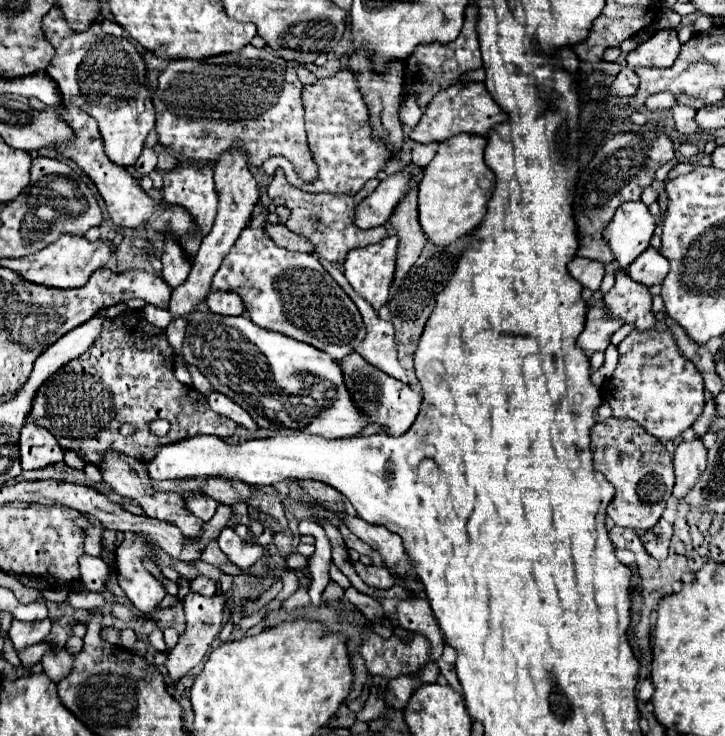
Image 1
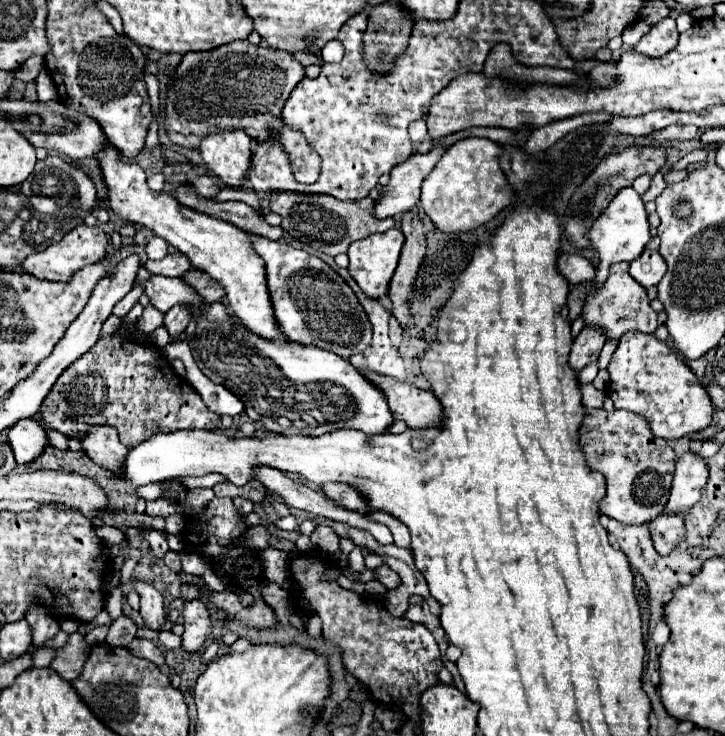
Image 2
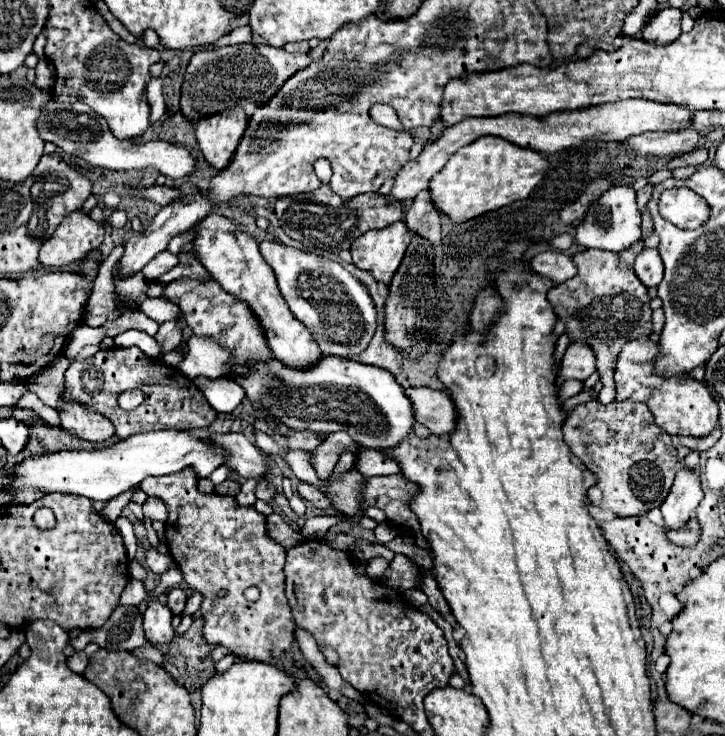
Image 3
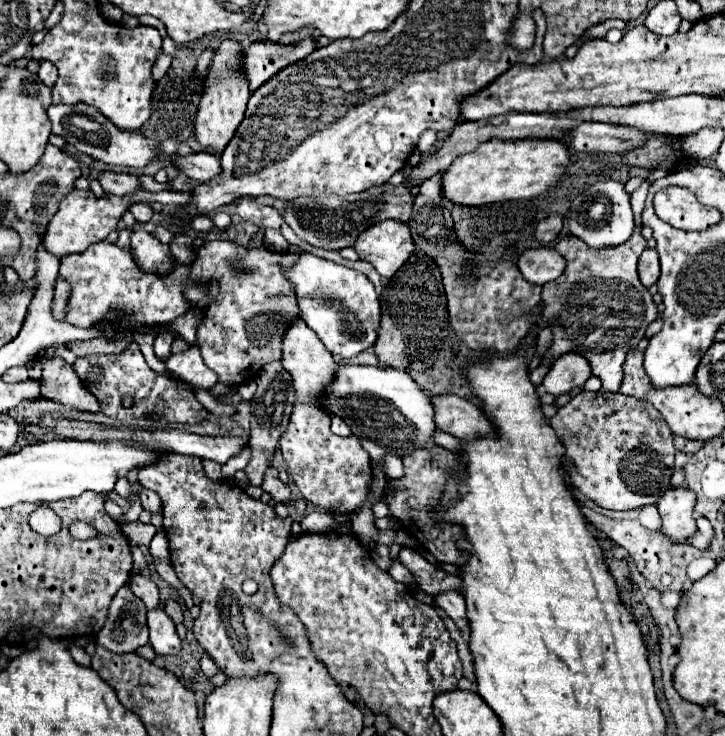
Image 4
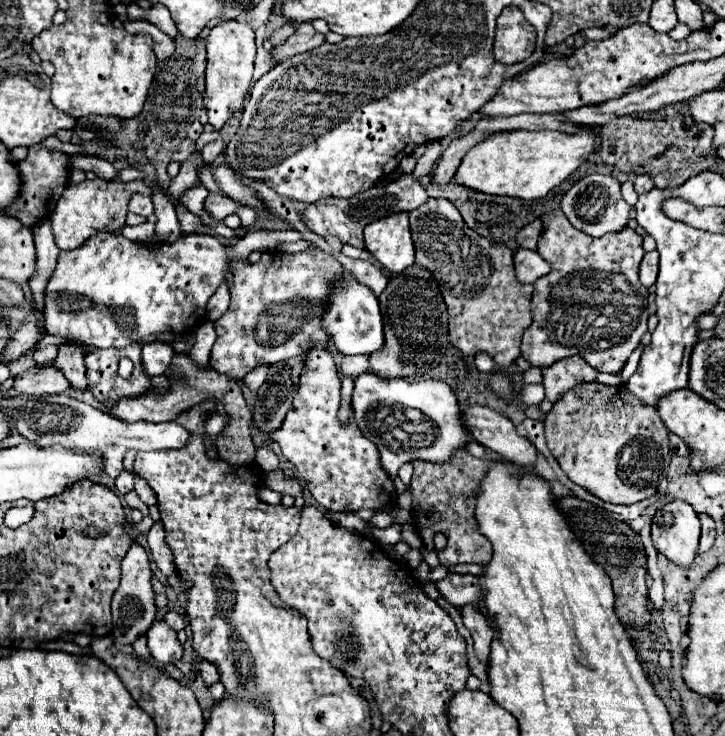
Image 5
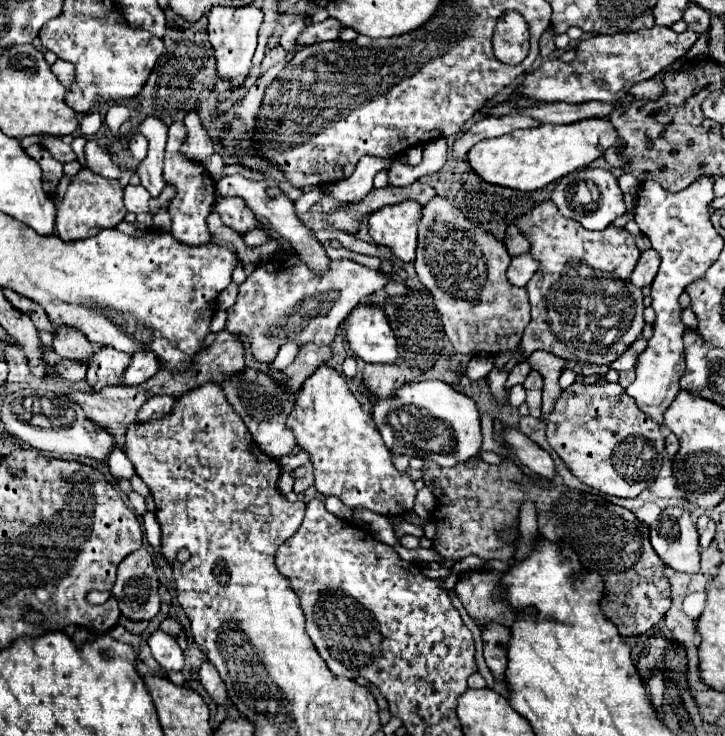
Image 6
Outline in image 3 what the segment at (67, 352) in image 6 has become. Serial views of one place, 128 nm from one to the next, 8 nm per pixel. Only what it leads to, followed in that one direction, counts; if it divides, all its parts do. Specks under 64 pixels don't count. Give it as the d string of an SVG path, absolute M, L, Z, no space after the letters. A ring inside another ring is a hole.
M58 356L52 364L48 364L48 368L44 368L44 372L36 372L36 376L32 376L32 380L28 380L28 390L34 392L44 404L56 408L58 400L60 400L60 392L62 392L62 384L64 384L64 372L70 366L70 360L64 356ZM64 400L62 404L64 404L64 410L60 410L62 428L68 434L94 444L102 444L112 436L116 436L116 430L110 424L110 420L100 416L98 412L92 412L90 408L80 408L78 404L68 404L68 400Z

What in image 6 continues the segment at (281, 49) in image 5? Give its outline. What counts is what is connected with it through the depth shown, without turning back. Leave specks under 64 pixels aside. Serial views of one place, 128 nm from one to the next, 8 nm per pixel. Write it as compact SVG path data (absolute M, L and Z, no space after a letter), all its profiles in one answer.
M328 18L320 24L312 24L312 26L306 26L296 44L298 46L312 46L312 44L318 44L318 42L326 42L326 40L338 40L338 34L340 34L340 26L336 26L336 20Z

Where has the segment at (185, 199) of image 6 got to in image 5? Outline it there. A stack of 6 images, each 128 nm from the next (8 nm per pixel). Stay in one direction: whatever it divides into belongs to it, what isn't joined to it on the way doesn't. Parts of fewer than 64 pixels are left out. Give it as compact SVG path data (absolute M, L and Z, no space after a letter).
M182 204L176 208L176 214L178 214L178 220L180 220L180 226L182 226L184 236L204 230L204 226L202 226L200 218L198 218L198 216L194 216L194 214L190 214L190 212L188 212L188 210L186 210Z

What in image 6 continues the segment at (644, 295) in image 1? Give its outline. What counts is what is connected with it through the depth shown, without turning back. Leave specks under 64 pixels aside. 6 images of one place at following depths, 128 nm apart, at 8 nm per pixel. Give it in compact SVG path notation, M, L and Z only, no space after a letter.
M554 202L538 204L532 212L528 212L528 216L520 216L516 226L526 232L532 244L530 254L540 260L536 276L532 276L526 286L532 306L532 320L522 336L522 354L528 358L536 350L546 350L554 356L582 362L598 362L600 356L602 364L610 364L610 360L616 360L622 352L626 352L644 328L644 294L630 282L630 274L640 258L634 236L630 236L626 228L618 226L608 226L602 232L588 232L576 224L576 220L562 216Z

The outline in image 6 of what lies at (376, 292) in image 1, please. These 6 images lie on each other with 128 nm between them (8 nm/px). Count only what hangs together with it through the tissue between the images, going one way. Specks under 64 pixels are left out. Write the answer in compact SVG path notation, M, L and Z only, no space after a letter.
M406 200L404 204L394 204L392 208L382 208L368 218L368 234L374 244L392 250L394 258L402 264L414 260L416 254L416 224L420 220L420 204Z

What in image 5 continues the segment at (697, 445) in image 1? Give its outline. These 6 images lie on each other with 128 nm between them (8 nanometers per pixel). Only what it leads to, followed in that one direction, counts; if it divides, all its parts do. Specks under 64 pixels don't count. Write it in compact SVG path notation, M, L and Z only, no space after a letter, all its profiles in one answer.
M684 500L664 504L652 520L654 548L668 560L690 566L700 538L700 520L694 508Z

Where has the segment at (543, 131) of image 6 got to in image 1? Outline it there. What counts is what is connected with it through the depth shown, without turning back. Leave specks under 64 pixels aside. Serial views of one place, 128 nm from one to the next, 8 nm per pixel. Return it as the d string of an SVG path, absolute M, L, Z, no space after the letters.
M468 134L452 136L438 144L436 156L424 168L424 176L418 184L418 218L424 234L432 244L448 246L460 236L470 234L482 222L486 212L486 200L490 200L492 188L494 188L494 174L484 164L484 146L486 146L486 140L482 136L468 136Z

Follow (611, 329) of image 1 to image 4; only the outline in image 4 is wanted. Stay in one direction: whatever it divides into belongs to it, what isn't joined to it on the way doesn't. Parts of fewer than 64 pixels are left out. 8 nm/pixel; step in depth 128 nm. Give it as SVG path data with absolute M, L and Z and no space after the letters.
M568 352L552 364L542 386L546 392L560 396L582 388L590 376L592 376L592 370L588 360L576 352Z

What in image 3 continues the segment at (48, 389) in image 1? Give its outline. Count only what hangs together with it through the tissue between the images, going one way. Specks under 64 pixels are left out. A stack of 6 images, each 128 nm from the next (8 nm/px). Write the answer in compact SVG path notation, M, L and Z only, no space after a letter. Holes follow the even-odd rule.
M110 348L100 350L98 354L86 360L74 360L64 374L64 400L78 402L106 416L118 430L118 438L128 438L138 432L148 430L192 430L206 428L216 420L216 412L206 402L204 394L196 388L194 380L182 376L178 368L164 364L162 360L150 360L140 348ZM126 390L142 390L146 396L144 402L134 408L134 412L126 412L118 406L118 396Z

